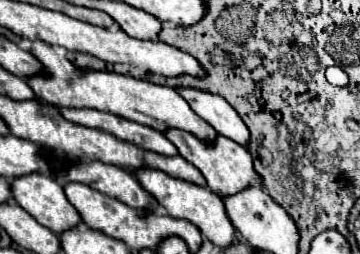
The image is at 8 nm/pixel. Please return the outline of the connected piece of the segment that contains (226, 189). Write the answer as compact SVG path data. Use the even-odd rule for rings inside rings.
M167 127L163 131L163 135L177 147L177 151L183 159L187 159L191 165L195 165L203 173L209 189L221 197L233 195L233 193L249 187L251 179L259 181L259 175L253 171L253 159L247 153L247 147L243 147L223 135L215 135L213 141L203 141L203 139L195 137L193 133L177 129L177 127Z

